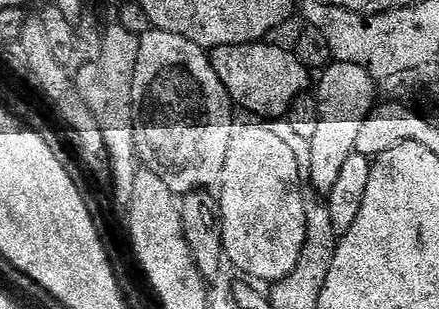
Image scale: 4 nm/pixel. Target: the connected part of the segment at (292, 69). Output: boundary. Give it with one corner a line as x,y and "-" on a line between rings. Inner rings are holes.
264,41
243,46
216,46
209,51
210,63
224,84
226,95
235,107
243,106
250,116
278,114
287,111
294,99
303,93
308,70
289,50
267,46

